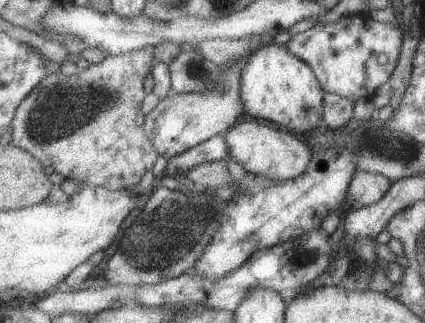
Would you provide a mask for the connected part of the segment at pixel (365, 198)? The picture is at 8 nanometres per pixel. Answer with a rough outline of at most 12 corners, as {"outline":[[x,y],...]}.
{"outline":[[358,170],[351,197],[377,204],[393,188],[385,175]]}

